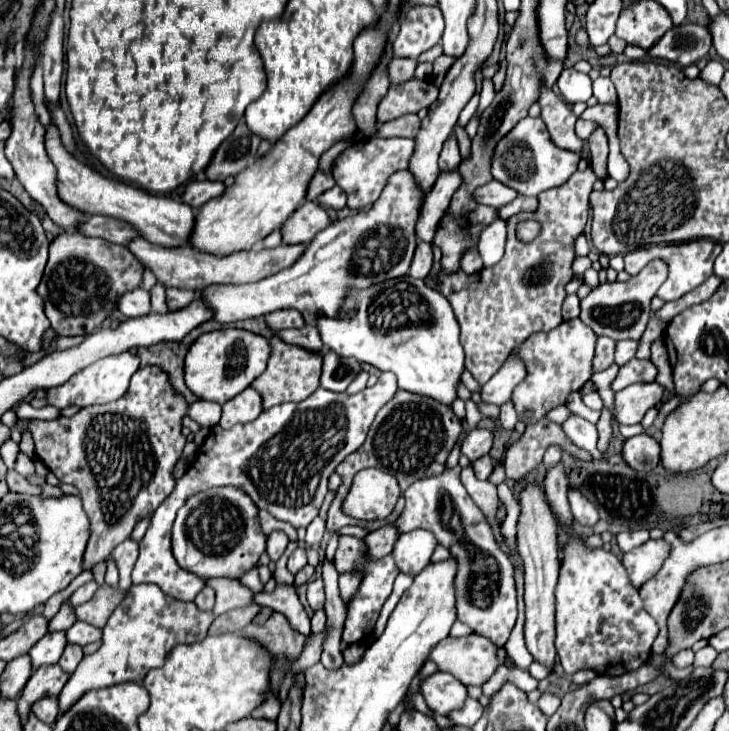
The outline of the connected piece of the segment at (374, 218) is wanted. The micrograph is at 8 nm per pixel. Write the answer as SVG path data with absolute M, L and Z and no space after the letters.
M399 170L389 178L381 198L369 210L361 210L321 230L291 268L255 284L211 284L199 290L199 296L213 310L213 320L221 324L265 316L279 308L295 308L307 324L315 326L317 312L325 312L327 316L339 312L349 288L365 288L387 278L403 276L409 270L417 246L415 222L423 196L415 176L409 170Z

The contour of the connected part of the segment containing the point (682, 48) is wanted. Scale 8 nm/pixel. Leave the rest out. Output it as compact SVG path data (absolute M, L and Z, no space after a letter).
M685 24L665 32L663 38L647 50L647 54L651 58L677 62L679 66L685 68L705 58L709 48L711 48L709 30L705 30L705 26L699 24Z

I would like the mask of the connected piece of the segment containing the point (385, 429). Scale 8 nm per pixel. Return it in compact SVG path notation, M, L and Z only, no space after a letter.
M397 390L395 396L379 410L375 416L371 430L367 434L367 440L359 450L349 454L335 470L335 474L341 476L343 484L337 488L335 498L329 506L329 518L327 518L327 530L339 532L343 526L359 525L367 528L369 532L377 530L382 522L355 520L345 518L341 514L341 498L349 492L349 482L353 480L353 474L363 468L379 468L383 472L389 472L397 478L401 492L405 492L413 482L427 478L427 476L437 476L445 470L445 462L453 446L457 444L459 436L463 432L463 426L459 418L453 414L453 410L441 402L435 402L429 396L413 394L407 390Z

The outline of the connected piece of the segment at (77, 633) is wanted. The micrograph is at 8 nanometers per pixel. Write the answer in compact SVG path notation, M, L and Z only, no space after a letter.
M75 622L67 632L67 642L69 644L79 644L79 646L85 646L89 642L97 642L101 638L101 630L91 626L91 624L85 624L85 622Z

